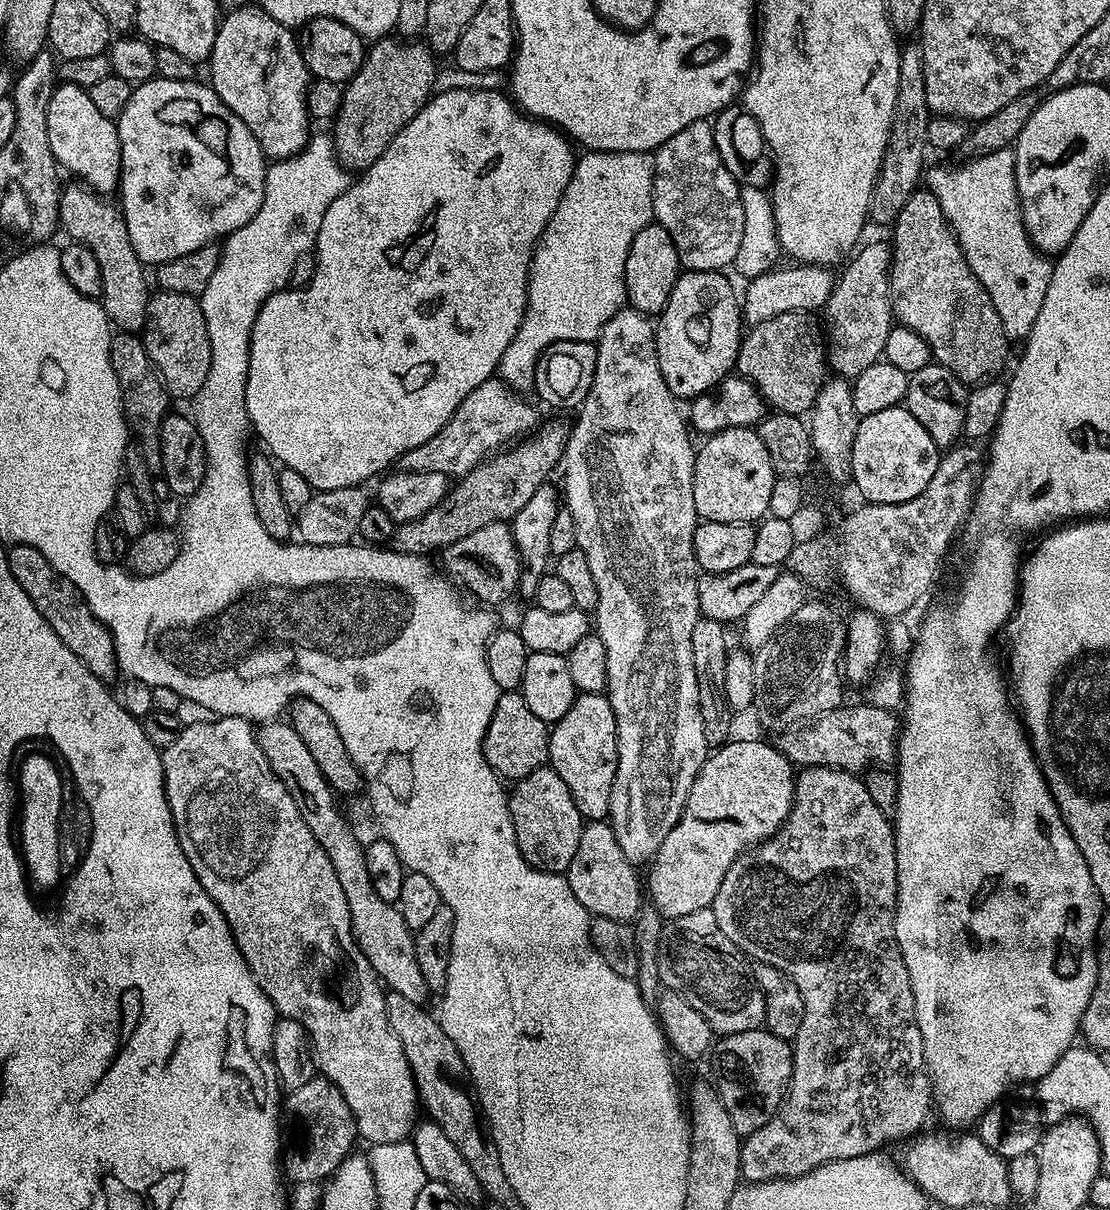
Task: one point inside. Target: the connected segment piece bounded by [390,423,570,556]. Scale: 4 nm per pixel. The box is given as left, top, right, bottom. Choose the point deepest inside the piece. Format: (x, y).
(495, 490)

